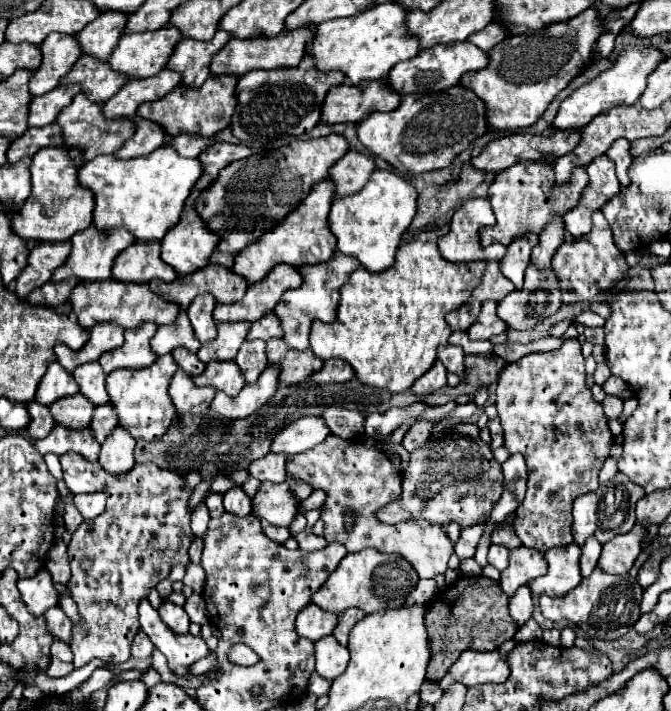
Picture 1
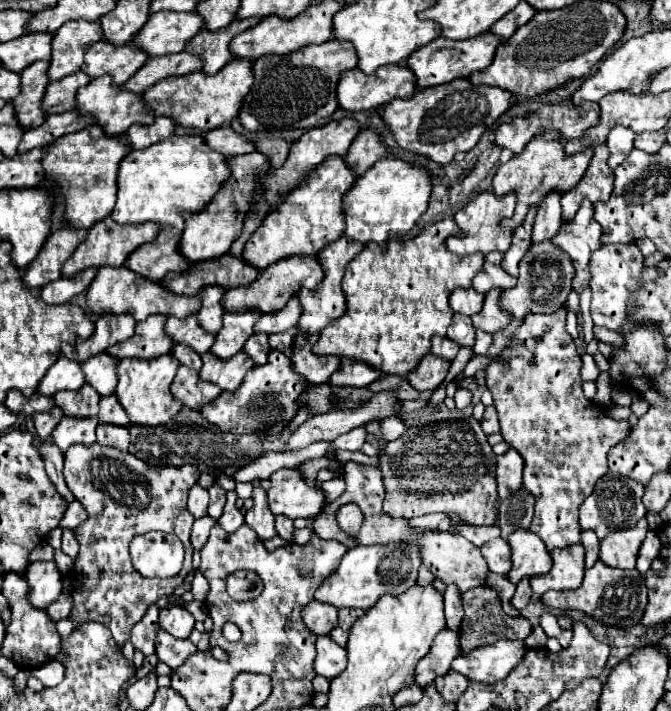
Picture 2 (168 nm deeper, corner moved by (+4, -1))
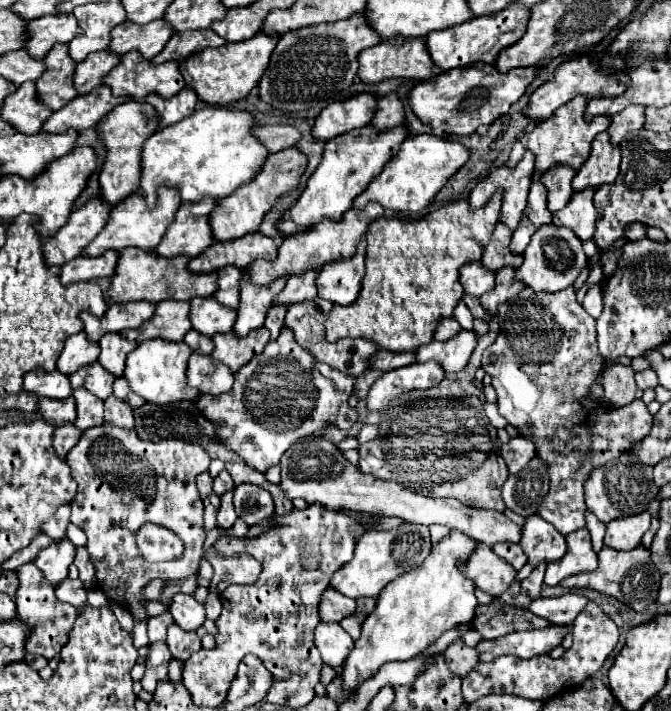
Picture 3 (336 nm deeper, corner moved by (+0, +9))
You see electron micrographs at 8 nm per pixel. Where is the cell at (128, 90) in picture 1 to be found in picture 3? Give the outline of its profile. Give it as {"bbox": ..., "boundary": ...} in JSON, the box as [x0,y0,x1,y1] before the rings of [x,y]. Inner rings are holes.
{"bbox":[152,29,226,63],"boundary":[[[198,29],[198,33],[174,33],[162,53],[158,53],[152,63],[166,63],[172,59],[184,59],[206,47],[222,47],[226,39],[218,37],[212,29]]]}

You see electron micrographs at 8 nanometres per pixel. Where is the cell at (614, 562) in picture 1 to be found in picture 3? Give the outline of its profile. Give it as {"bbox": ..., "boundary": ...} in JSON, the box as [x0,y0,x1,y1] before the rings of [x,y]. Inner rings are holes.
{"bbox":[604,513,650,549],"boundary":[[[638,513],[634,517],[620,517],[618,521],[610,521],[606,527],[604,545],[612,549],[634,549],[640,545],[642,535],[650,527],[650,513]]]}

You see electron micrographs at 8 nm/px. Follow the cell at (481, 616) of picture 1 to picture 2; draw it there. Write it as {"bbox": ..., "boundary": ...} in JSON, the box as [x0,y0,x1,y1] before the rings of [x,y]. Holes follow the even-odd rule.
{"bbox":[460,585,532,655],"boundary":[[[484,585],[484,587],[474,587],[464,593],[464,619],[460,625],[460,649],[462,655],[470,653],[476,647],[482,645],[492,645],[500,639],[526,639],[526,635],[532,631],[532,625],[524,617],[510,617],[502,609],[502,601],[496,589]]]}

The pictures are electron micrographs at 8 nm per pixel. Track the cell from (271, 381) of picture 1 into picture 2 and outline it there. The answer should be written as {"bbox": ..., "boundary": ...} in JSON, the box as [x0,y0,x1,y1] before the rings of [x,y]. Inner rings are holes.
{"bbox":[202,351,304,433],"boundary":[[[270,351],[268,363],[262,367],[252,367],[252,371],[242,381],[242,387],[234,393],[224,391],[214,399],[214,403],[208,403],[202,407],[202,415],[218,425],[224,433],[252,433],[268,423],[272,425],[286,425],[298,411],[296,399],[304,391],[304,379],[296,375],[290,369],[290,359],[284,353]]]}

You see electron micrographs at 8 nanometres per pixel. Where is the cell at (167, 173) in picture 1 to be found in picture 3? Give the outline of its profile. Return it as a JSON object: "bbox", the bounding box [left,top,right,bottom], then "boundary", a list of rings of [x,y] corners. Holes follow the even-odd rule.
{"bbox":[140,107,270,207],"boundary":[[[204,107],[200,111],[194,111],[190,117],[182,119],[178,125],[168,125],[166,129],[160,129],[154,133],[142,149],[142,181],[140,189],[146,197],[146,203],[154,207],[156,203],[156,189],[160,185],[176,187],[182,195],[182,201],[200,201],[202,197],[228,197],[238,187],[246,185],[246,181],[252,181],[266,163],[266,157],[270,151],[254,137],[254,127],[258,123],[254,121],[254,115],[236,107]]]}

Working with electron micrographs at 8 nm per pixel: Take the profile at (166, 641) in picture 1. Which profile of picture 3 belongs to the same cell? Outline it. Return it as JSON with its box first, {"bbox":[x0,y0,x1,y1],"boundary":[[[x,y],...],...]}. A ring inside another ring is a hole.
{"bbox":[166,625,202,661],"boundary":[[[170,625],[166,643],[168,643],[168,649],[174,655],[174,659],[180,659],[180,661],[186,661],[192,653],[196,653],[202,647],[200,637],[194,631],[190,631],[190,633],[182,631],[178,625]]]}

